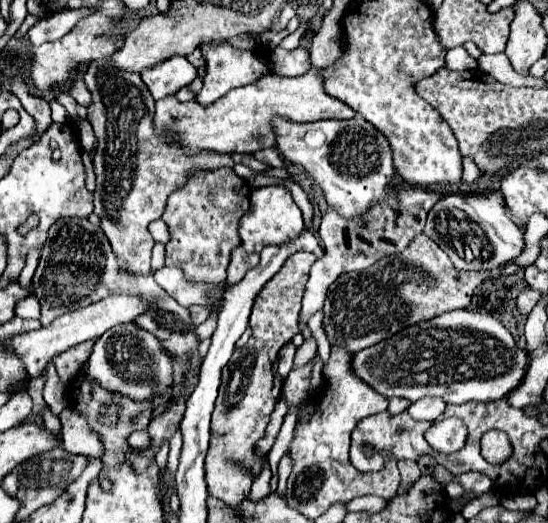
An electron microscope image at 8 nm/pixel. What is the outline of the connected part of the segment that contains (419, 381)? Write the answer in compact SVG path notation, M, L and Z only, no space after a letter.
M455 310L441 314L439 318L419 322L353 356L355 374L385 398L399 396L415 402L425 396L439 396L447 404L465 404L469 400L487 402L487 400L505 398L523 382L527 364L529 364L529 352L515 344L511 332L491 314L481 314L475 310Z

